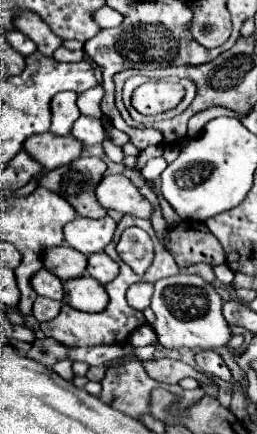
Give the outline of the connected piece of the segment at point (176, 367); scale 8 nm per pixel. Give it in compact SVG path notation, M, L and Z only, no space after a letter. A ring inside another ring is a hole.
M170 357L154 359L154 361L144 361L144 369L148 371L148 375L152 379L162 381L162 383L178 383L184 377L194 377L200 383L212 385L212 381L206 375L202 375L202 373L194 371L190 365L186 365L182 361L176 361L176 359L170 359Z

